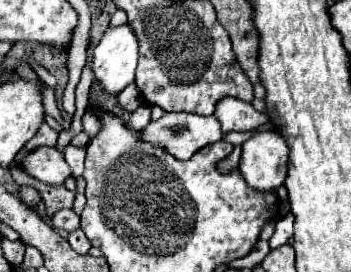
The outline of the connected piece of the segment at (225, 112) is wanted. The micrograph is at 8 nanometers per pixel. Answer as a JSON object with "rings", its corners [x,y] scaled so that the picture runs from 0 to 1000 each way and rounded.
{"rings":[[[632,360],[615,390],[615,434],[632,456],[638,485],[695,485],[729,478],[764,449],[758,419],[735,412],[712,375],[689,375],[672,360]]]}

